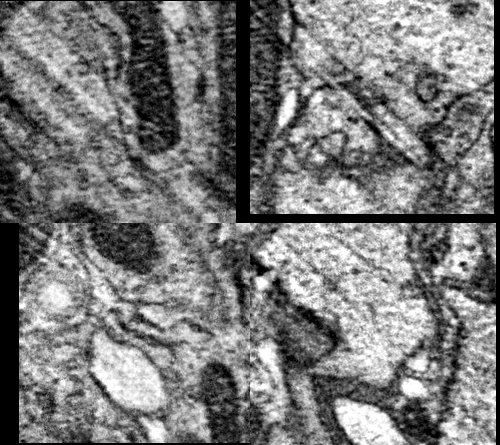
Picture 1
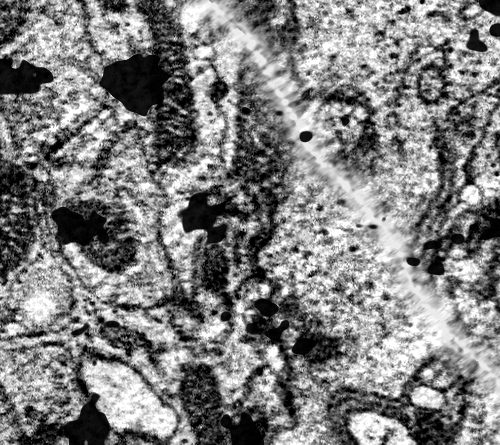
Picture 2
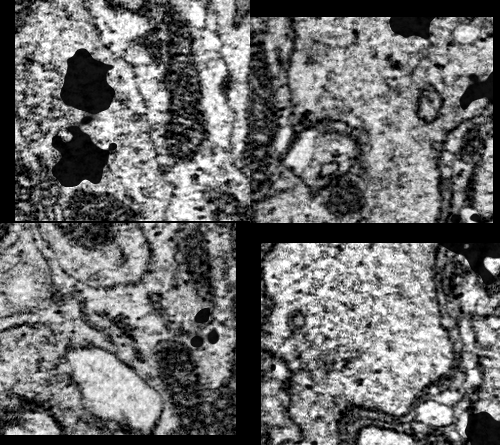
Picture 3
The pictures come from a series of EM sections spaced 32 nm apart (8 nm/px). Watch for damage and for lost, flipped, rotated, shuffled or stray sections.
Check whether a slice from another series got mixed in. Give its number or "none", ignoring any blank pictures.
none

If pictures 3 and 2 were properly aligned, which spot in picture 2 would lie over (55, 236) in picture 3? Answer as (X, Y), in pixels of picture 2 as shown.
(73, 253)

